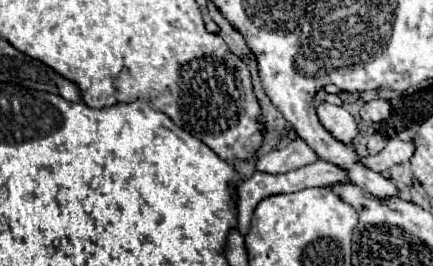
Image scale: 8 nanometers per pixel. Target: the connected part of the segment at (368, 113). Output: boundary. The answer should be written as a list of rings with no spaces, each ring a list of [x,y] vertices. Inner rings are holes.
[[[370,100],[364,102],[360,108],[362,120],[370,120],[370,122],[382,122],[388,114],[390,114],[390,104],[386,100]]]

